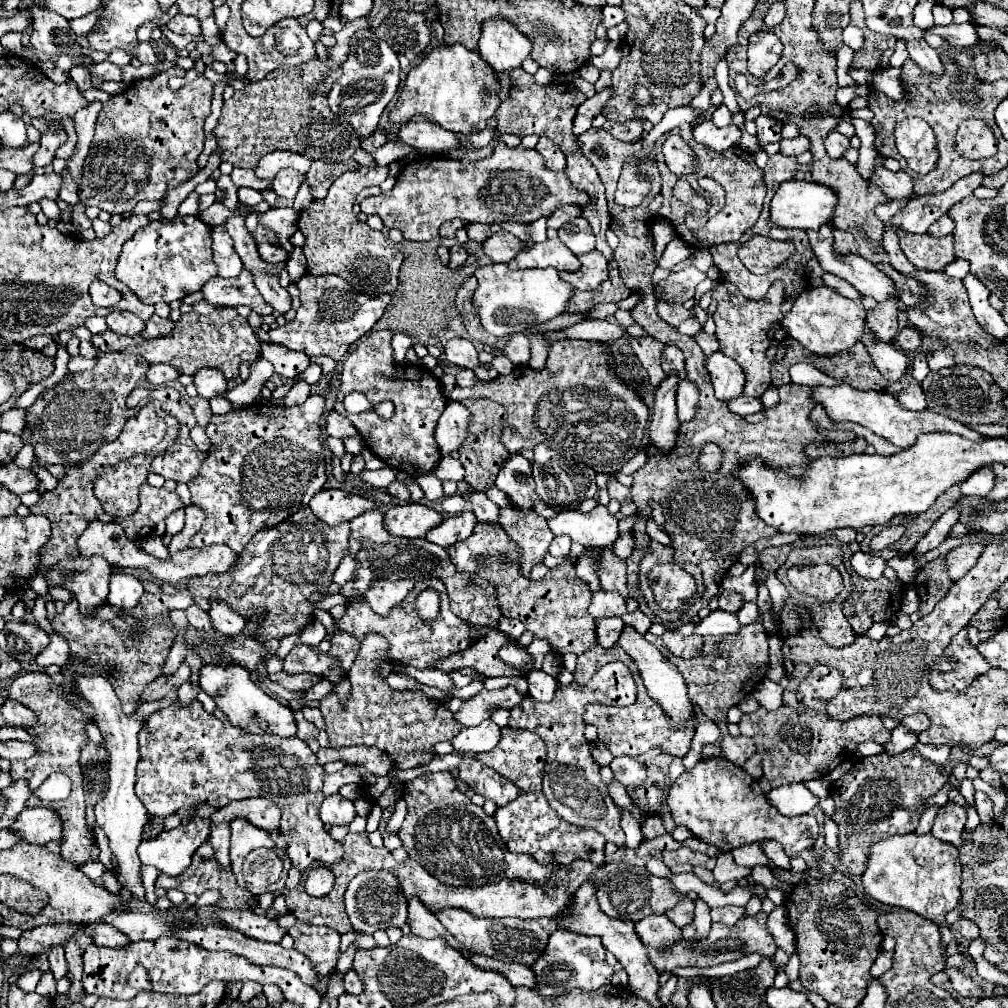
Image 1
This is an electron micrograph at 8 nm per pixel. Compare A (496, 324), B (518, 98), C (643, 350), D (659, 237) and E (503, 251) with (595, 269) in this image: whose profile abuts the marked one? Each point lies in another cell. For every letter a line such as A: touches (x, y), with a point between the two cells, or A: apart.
A: touches (564, 281)
B: touches (602, 253)
C: apart
D: apart
E: apart

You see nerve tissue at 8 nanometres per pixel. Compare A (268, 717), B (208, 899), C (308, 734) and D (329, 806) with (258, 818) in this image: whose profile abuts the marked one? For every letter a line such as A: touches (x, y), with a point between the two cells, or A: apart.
A: apart
B: apart
C: apart
D: apart

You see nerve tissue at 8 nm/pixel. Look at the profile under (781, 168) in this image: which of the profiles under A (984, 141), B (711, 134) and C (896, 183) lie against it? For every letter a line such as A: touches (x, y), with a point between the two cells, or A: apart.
A: apart
B: apart
C: apart

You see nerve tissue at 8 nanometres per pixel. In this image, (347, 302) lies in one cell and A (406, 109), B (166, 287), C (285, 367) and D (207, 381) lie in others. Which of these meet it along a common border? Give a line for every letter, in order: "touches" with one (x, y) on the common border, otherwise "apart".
A: apart
B: apart
C: touches (291, 349)
D: apart

